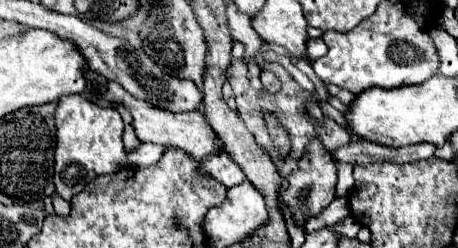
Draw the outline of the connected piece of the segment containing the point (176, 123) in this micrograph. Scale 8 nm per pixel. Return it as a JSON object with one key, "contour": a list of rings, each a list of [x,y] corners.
{"contour":[[[109,82],[107,84],[107,98],[113,100],[113,102],[123,104],[131,112],[135,134],[137,134],[137,138],[141,142],[151,142],[151,144],[163,144],[163,146],[181,148],[189,156],[193,156],[197,160],[203,158],[203,156],[215,156],[215,154],[219,154],[223,150],[223,144],[221,144],[217,132],[207,124],[207,120],[205,120],[205,116],[201,112],[193,112],[193,114],[169,114],[167,110],[157,110],[155,106],[149,106],[147,102],[141,102],[141,100],[133,98],[117,82]]]}

